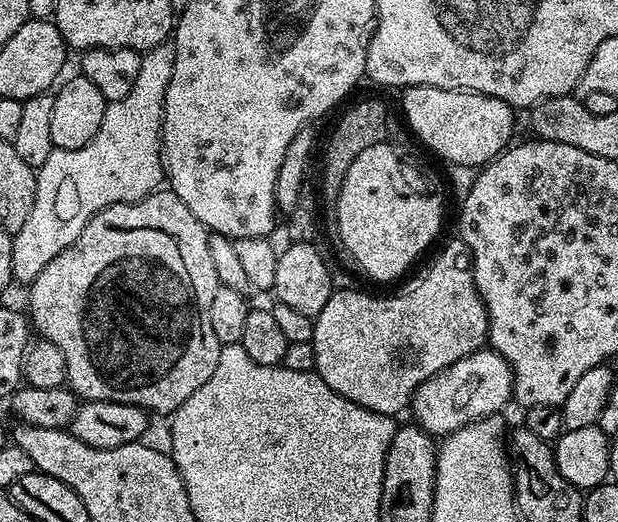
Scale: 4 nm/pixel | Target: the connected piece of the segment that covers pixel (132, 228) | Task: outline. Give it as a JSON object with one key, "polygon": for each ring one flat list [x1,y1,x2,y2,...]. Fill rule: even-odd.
{"polygon":[[160,189,151,192,143,199,138,199,135,203,114,203,101,209,85,225,85,229,81,229,77,241,73,241,73,245,69,245,61,253,57,253,57,257,53,257,53,261,49,261,49,265,45,265,45,269,41,269,41,273,37,273,37,277,29,285,29,291,31,291,30,322,42,338,48,339,53,345,57,345,57,349,61,349,67,370,66,386,70,387,80,400,128,403,142,407,148,413,156,411,157,414,167,417,185,401,189,401,189,397,193,397,193,393,197,393,197,389,201,389,201,385,205,385,205,381,209,381,209,377,213,377,213,369,217,369,217,357,221,344,219,338,210,329,205,330,204,316,195,315,195,287,190,283,191,271,187,268,186,261,183,260,182,249,179,248,180,239,185,250,206,252,208,234,203,223,197,221,197,217,193,217,193,213,189,213,189,205,185,205,185,201,181,201,181,197,177,197,169,189]]}

